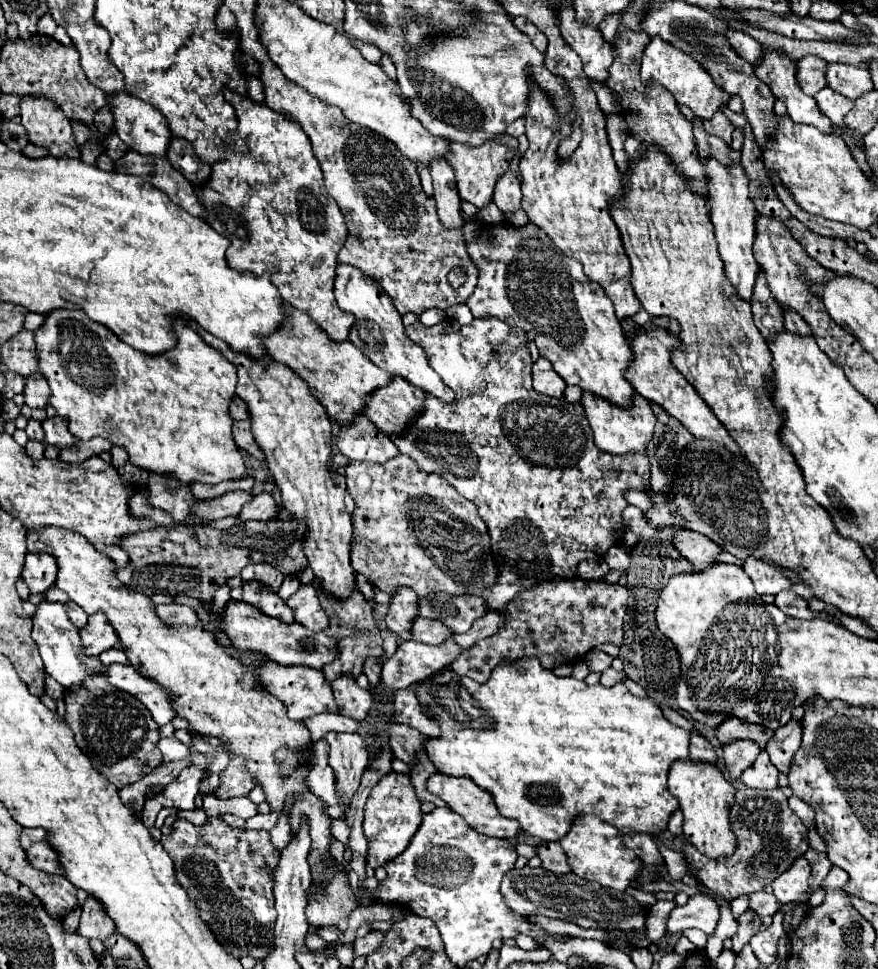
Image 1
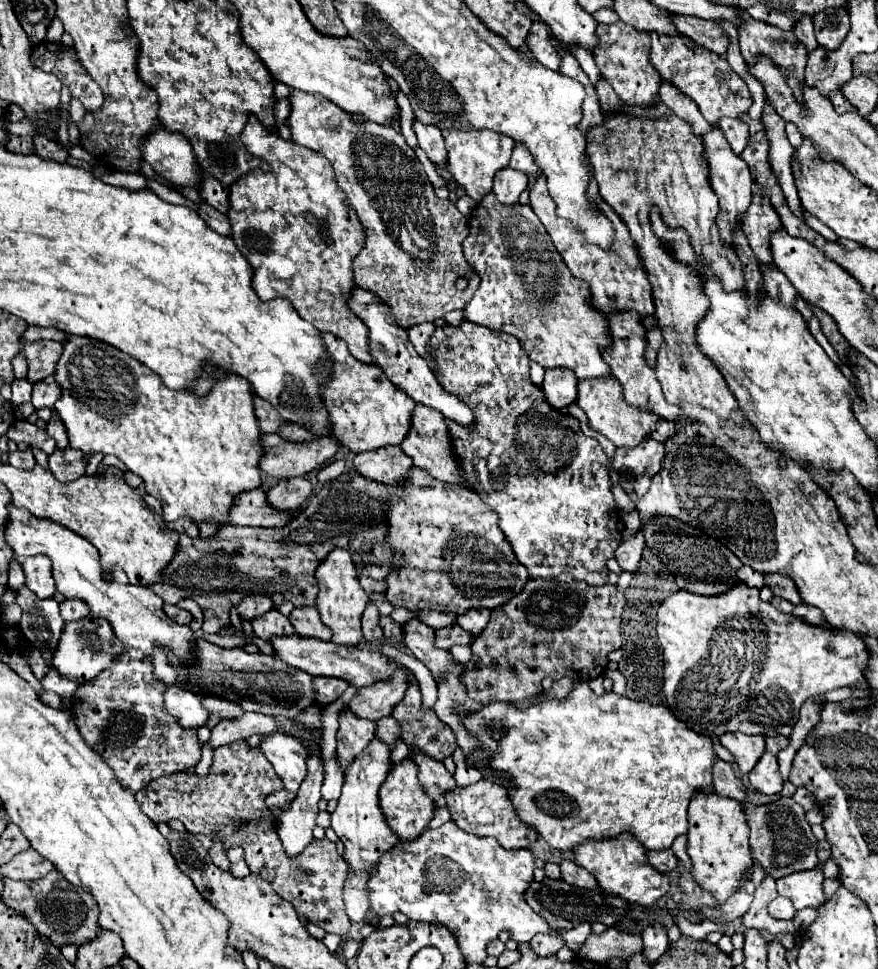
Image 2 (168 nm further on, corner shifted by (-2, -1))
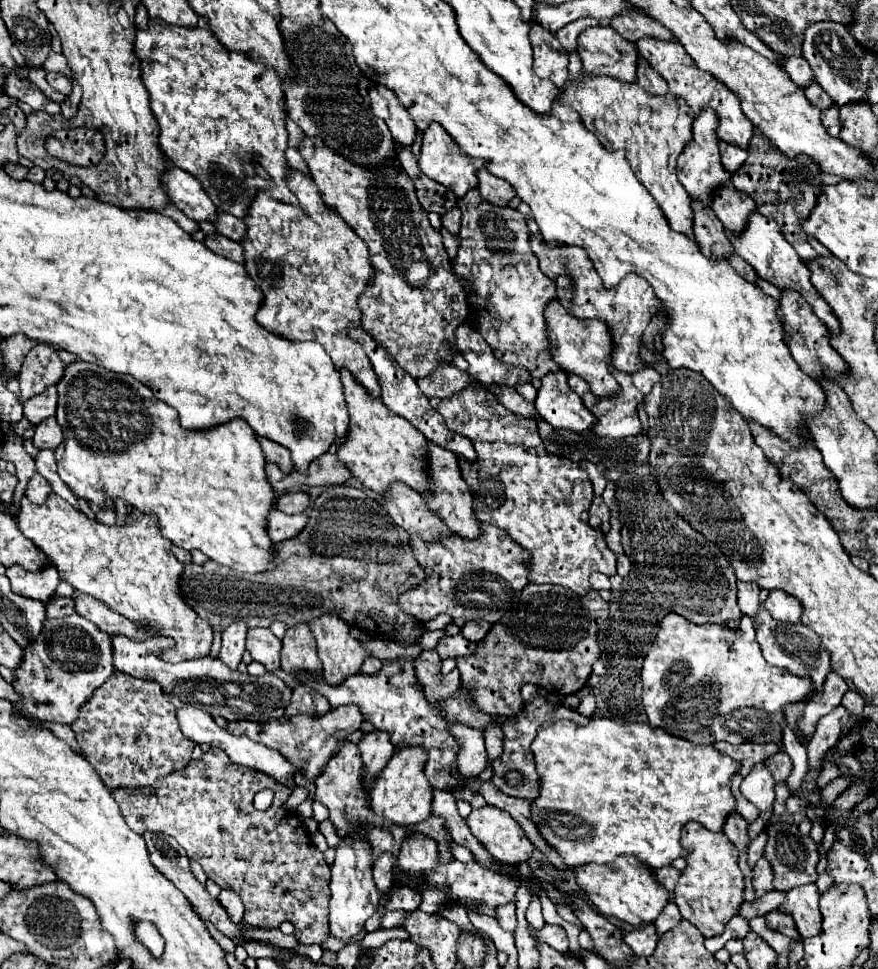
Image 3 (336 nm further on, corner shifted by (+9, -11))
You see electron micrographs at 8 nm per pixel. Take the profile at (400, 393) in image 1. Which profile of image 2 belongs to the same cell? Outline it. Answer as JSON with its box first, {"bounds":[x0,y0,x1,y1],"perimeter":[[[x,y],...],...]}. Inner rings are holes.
{"bounds":[400,404,460,484],"perimeter":[[[416,404],[412,416],[410,416],[410,430],[400,448],[412,458],[414,466],[428,470],[432,476],[436,476],[440,482],[460,484],[460,478],[456,476],[456,460],[452,460],[452,454],[448,452],[448,426],[444,424],[444,416],[436,412],[430,406]]]}

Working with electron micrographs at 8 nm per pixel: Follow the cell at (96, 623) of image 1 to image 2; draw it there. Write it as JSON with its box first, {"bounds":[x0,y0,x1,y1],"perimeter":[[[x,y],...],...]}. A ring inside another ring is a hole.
{"bounds":[52,616,122,684],"perimeter":[[[90,616],[82,622],[70,622],[64,626],[60,644],[56,648],[56,656],[52,658],[52,668],[56,668],[62,676],[84,684],[92,678],[96,678],[102,670],[112,666],[112,660],[122,652],[120,640],[116,640],[116,634],[112,628],[108,628],[108,620],[92,620]]]}

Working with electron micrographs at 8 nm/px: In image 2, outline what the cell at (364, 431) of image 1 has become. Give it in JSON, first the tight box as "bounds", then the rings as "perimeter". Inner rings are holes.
{"bounds":[354,446,412,484],"perimeter":[[[384,446],[380,450],[360,452],[354,458],[354,468],[368,478],[384,484],[398,484],[406,478],[412,460],[398,446]]]}

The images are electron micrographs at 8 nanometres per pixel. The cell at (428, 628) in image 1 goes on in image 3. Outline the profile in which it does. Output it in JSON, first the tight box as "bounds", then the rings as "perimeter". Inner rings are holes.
{"bounds":[437,634,475,660],"perimeter":[[[461,634],[457,636],[445,636],[441,638],[441,642],[437,644],[437,654],[445,660],[445,658],[461,658],[461,656],[471,656],[475,652],[475,644],[467,642],[467,638],[463,638]]]}

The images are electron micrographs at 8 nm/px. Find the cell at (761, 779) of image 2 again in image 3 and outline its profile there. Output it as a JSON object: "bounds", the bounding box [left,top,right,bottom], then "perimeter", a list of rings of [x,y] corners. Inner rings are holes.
{"bounds":[741,764,775,810],"perimeter":[[[755,764],[741,782],[741,794],[759,810],[771,810],[775,800],[775,780],[765,764]]]}

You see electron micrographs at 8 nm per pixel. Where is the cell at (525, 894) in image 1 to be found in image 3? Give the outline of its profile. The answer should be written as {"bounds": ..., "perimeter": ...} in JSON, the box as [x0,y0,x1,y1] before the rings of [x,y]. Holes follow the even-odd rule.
{"bounds":[531,924,569,952],"perimeter":[[[545,924],[541,932],[533,932],[531,930],[531,936],[547,942],[551,948],[559,950],[559,952],[569,952],[569,940],[567,940],[567,934],[561,926],[551,926],[551,924]]]}

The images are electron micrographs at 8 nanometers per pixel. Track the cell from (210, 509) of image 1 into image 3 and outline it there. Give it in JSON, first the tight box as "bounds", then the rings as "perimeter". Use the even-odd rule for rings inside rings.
{"bounds":[267,510,309,542],"perimeter":[[[273,510],[273,514],[269,514],[267,530],[269,530],[269,536],[273,538],[273,542],[283,542],[283,540],[295,538],[305,528],[307,522],[309,522],[307,514],[289,516],[285,512]]]}

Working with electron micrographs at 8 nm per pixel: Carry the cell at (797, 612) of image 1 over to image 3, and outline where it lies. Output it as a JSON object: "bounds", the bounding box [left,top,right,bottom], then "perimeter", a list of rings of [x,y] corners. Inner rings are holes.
{"bounds":[737,582,759,616],"perimeter":[[[737,582],[737,590],[739,590],[739,606],[747,616],[753,616],[757,612],[757,604],[759,604],[759,586],[753,582]]]}

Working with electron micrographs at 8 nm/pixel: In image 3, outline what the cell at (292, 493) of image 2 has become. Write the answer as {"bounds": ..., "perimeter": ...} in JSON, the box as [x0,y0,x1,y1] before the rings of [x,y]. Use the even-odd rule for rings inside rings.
{"bounds":[277,492,309,514],"perimeter":[[[287,492],[277,500],[277,510],[285,514],[301,514],[307,510],[307,506],[309,506],[309,494],[305,492],[297,492],[297,494]]]}

